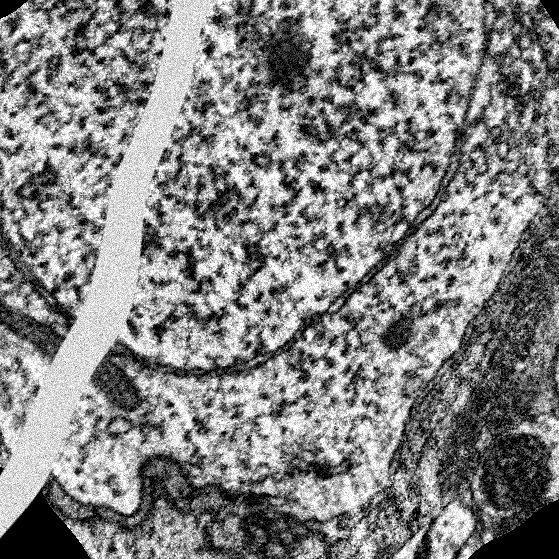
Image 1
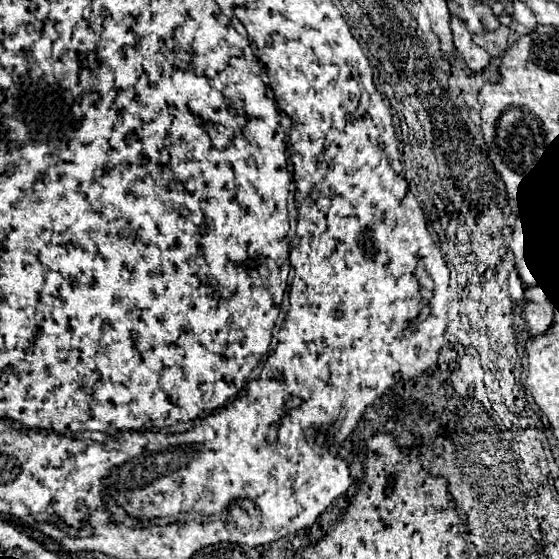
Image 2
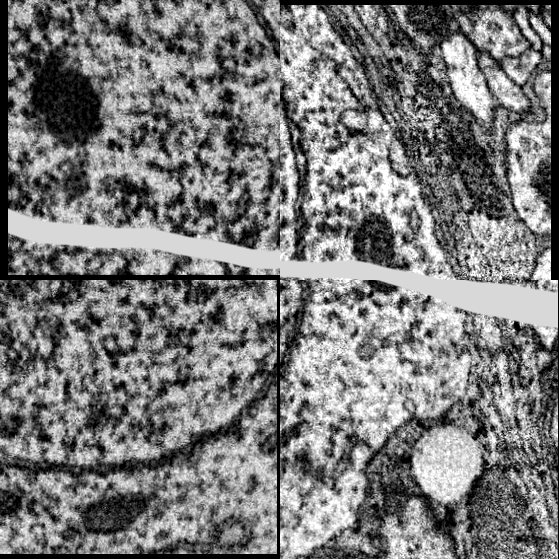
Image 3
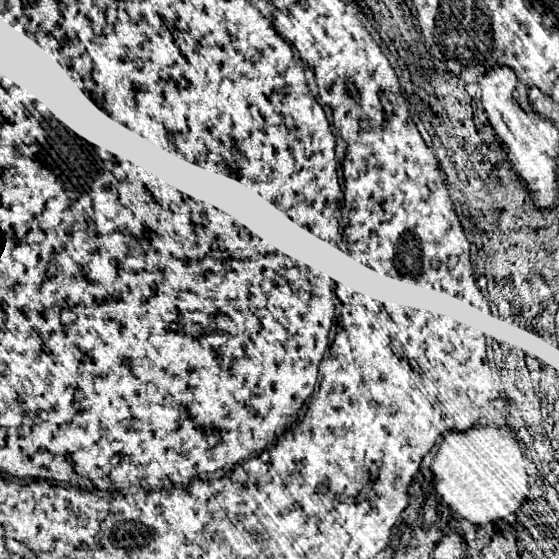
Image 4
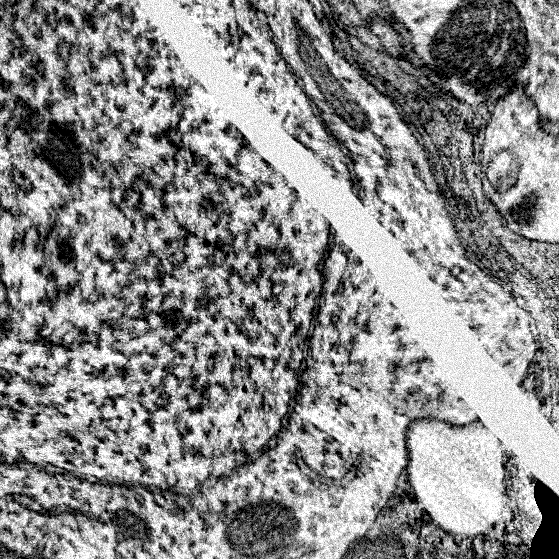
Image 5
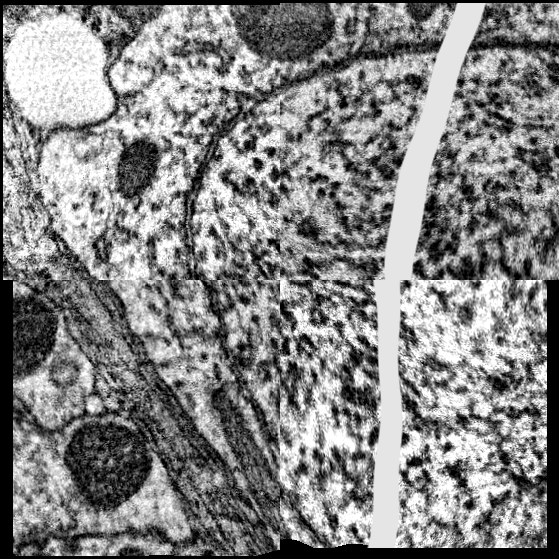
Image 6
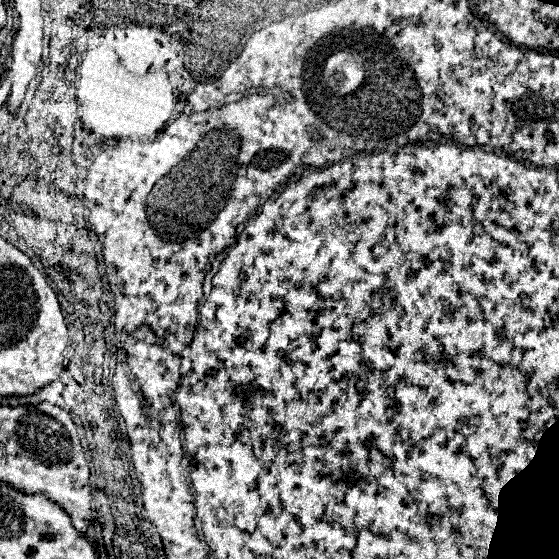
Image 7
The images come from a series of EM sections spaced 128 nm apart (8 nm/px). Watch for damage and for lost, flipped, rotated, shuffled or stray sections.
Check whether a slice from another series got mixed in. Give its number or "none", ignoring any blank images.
none

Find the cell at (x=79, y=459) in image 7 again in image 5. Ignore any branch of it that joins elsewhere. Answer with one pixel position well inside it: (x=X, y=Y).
(x=501, y=28)

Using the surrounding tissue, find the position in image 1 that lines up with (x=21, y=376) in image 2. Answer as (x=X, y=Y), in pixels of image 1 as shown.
(x=19, y=166)

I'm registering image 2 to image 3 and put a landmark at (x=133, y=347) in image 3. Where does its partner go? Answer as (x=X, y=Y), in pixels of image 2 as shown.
(x=127, y=328)

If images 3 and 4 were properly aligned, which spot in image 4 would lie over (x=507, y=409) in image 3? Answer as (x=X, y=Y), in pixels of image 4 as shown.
(x=531, y=414)

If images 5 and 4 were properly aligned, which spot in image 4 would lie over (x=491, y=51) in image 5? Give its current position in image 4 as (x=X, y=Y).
(x=470, y=52)

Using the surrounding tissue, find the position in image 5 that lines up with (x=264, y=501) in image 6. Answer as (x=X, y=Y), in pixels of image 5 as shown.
(x=305, y=29)

